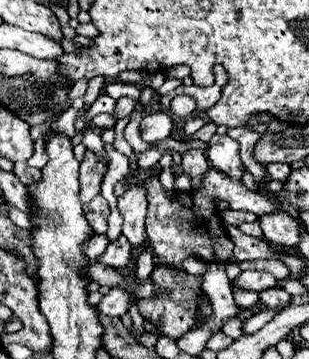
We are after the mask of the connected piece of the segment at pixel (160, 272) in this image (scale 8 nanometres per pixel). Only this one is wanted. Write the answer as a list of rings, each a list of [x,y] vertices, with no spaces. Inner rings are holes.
[[[157,264],[151,278],[155,284],[161,288],[161,294],[157,298],[145,298],[137,300],[137,310],[139,314],[149,320],[161,334],[179,340],[187,330],[193,328],[193,320],[197,318],[197,294],[201,292],[201,278],[187,274],[183,270],[175,272],[173,268],[167,268],[163,264]]]

